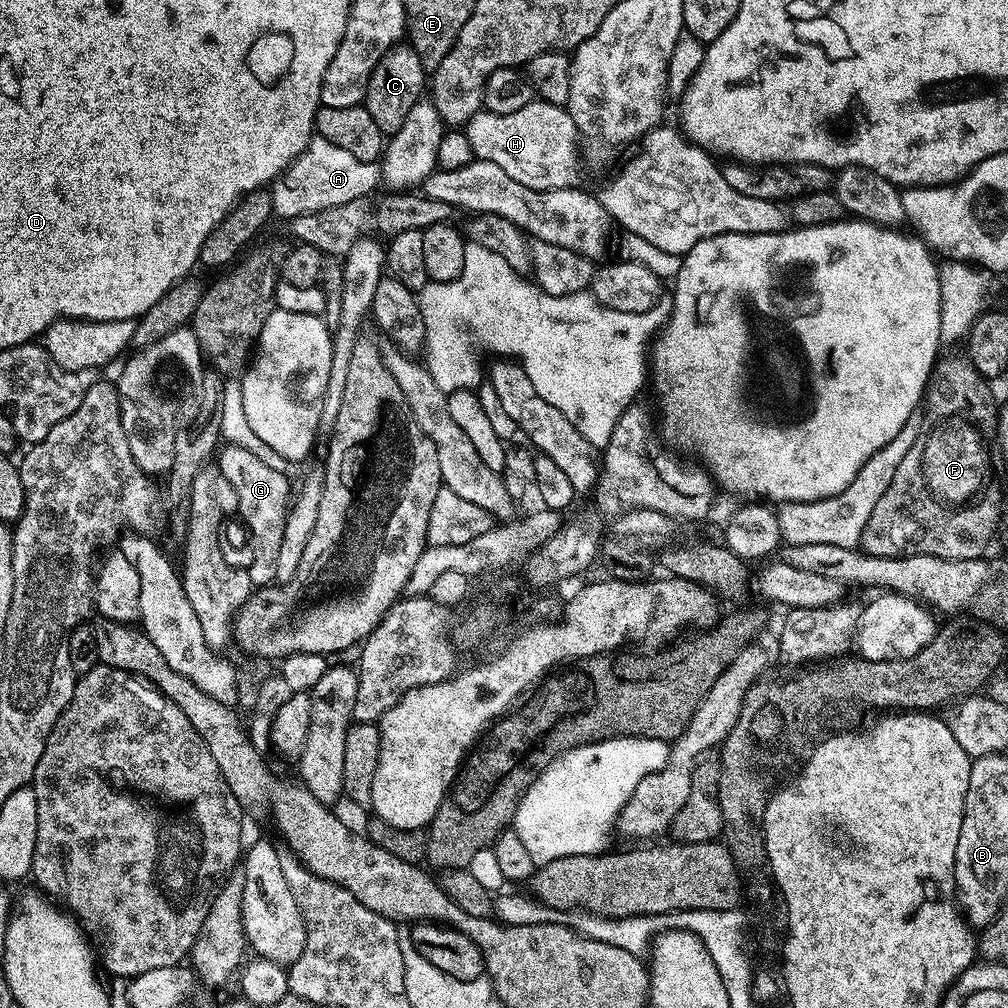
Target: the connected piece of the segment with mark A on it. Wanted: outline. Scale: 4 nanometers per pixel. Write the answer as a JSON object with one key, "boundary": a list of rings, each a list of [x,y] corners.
{"boundary":[[[316,134],[304,152],[272,181],[272,210],[277,217],[285,218],[310,214],[330,206],[342,206],[342,202],[354,202],[354,198],[371,197],[380,183],[380,169],[375,163],[362,162],[342,150],[342,146],[334,146],[334,142]]]}

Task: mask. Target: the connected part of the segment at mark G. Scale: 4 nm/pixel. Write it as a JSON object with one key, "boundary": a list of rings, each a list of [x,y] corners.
{"boundary":[[[228,444],[221,447],[218,452],[218,467],[223,472],[229,482],[233,484],[234,490],[237,492],[237,506],[239,508],[238,516],[247,528],[247,535],[250,537],[253,560],[247,567],[249,574],[252,576],[253,585],[260,586],[265,583],[264,576],[275,578],[278,574],[278,554],[282,547],[282,534],[286,530],[286,518],[290,507],[290,492],[288,496],[288,480],[283,476],[281,469],[275,469],[266,466],[265,463],[258,458],[258,454],[250,454],[250,450],[246,450],[237,444]]]}

